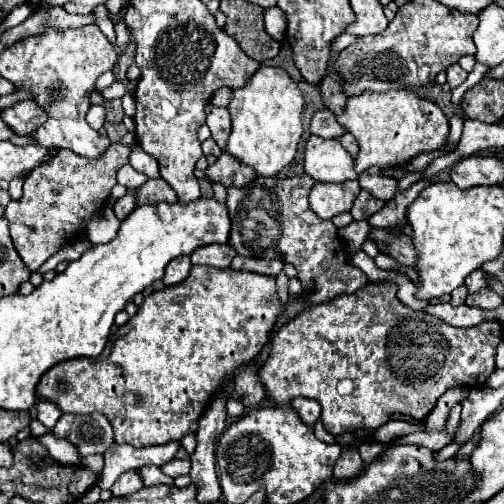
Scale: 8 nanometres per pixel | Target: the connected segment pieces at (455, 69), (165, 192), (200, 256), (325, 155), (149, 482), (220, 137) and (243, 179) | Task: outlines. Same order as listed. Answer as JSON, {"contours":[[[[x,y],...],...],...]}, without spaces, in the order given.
{"contours":[[[[456,63],[456,65],[450,65],[450,67],[446,69],[446,79],[448,79],[448,85],[450,85],[452,89],[456,89],[460,83],[464,83],[466,77],[468,77],[468,73],[466,73],[458,63]]],[[[148,179],[140,189],[138,189],[138,205],[146,203],[176,203],[178,197],[174,189],[164,181],[164,179]]],[[[226,243],[226,245],[204,245],[202,249],[196,249],[190,257],[192,257],[192,265],[208,265],[208,267],[226,269],[230,267],[236,255],[238,255],[236,249]]],[[[312,135],[306,141],[304,171],[320,183],[344,183],[356,179],[354,159],[336,139]]],[[[146,465],[142,467],[140,471],[140,477],[142,477],[142,483],[144,487],[152,487],[152,485],[174,485],[174,479],[172,477],[166,477],[160,467],[154,467],[154,465]]],[[[208,103],[206,105],[206,125],[212,131],[212,139],[224,151],[226,143],[228,143],[228,135],[230,135],[230,113],[228,113],[228,109],[222,109],[222,107]]],[[[222,153],[214,165],[210,165],[206,169],[206,177],[210,181],[222,183],[224,187],[236,185],[242,187],[246,183],[250,183],[256,177],[256,171],[244,163],[240,163],[236,157],[230,157],[230,153]]]]}

